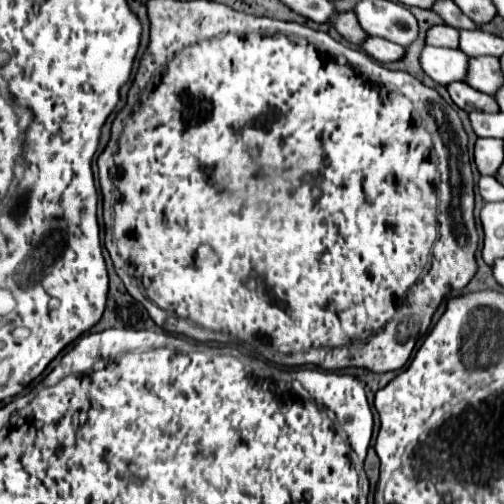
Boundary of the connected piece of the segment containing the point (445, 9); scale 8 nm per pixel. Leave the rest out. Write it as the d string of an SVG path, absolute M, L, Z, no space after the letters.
M436 1L436 5L432 7L432 11L436 11L438 15L442 15L442 19L446 21L446 25L454 27L454 29L478 29L474 21L470 21L460 7L454 1Z

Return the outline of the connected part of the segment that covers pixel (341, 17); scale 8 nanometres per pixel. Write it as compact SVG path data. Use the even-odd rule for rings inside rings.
M336 13L330 23L332 23L332 25L338 29L338 33L340 33L346 41L350 41L352 45L360 45L360 43L364 43L364 37L368 37L368 35L364 33L364 29L360 27L360 23L358 23L358 19L356 19L354 13Z

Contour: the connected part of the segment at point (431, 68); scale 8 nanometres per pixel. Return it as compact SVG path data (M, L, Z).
M426 45L420 63L424 73L440 85L464 81L464 75L468 71L468 57L460 49L446 49L446 47L438 49Z

